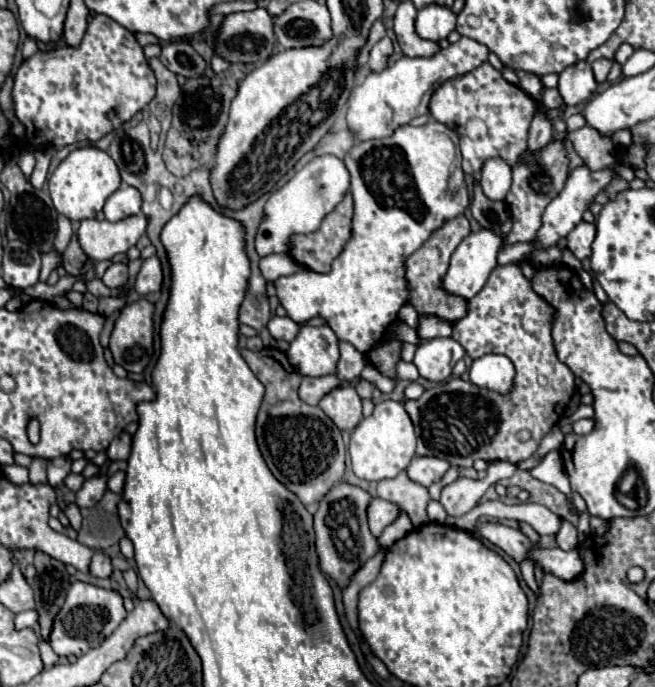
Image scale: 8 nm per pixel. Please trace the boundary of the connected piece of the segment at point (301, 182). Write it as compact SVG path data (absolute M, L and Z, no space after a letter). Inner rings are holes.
M327 154L307 162L299 172L295 172L295 176L285 186L271 192L269 200L265 202L265 218L259 226L255 240L259 256L287 252L293 234L317 232L321 228L321 220L335 210L335 206L345 198L347 192L349 192L349 172L341 158Z

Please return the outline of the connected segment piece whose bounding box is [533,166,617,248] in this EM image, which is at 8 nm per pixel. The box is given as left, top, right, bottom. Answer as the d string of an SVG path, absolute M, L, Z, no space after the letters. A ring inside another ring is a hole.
M587 166L575 168L575 170L569 174L569 178L567 178L565 188L563 188L563 190L557 194L557 198L553 198L553 200L549 202L549 206L545 208L543 218L541 218L541 228L537 230L537 238L533 240L533 244L541 246L541 248L555 246L559 238L567 236L567 234L571 232L571 228L581 222L581 216L583 216L583 212L589 208L589 204L593 202L595 194L597 194L599 190L603 190L603 188L609 184L609 180L615 178L615 176L617 176L617 174L615 174L613 170L591 172Z

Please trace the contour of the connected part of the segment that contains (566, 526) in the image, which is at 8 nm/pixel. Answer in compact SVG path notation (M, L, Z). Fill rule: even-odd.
M561 520L561 528L559 528L559 532L555 534L555 538L557 538L557 546L559 546L559 548L571 550L571 548L577 546L577 528L575 528L571 522Z

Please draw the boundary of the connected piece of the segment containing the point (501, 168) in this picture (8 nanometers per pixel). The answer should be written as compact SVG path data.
M499 158L487 160L487 164L483 164L479 184L489 200L505 200L511 188L511 166Z

